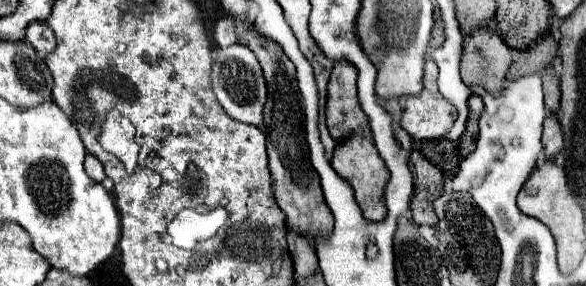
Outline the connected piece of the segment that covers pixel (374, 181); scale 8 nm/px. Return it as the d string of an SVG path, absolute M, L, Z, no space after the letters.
M336 61L332 69L332 77L328 83L328 103L326 103L326 123L330 135L336 141L336 151L332 157L332 169L352 185L356 203L366 221L384 221L386 205L382 201L384 187L388 183L388 169L378 155L378 149L372 139L370 123L366 113L362 111L356 95L356 67L348 61Z

